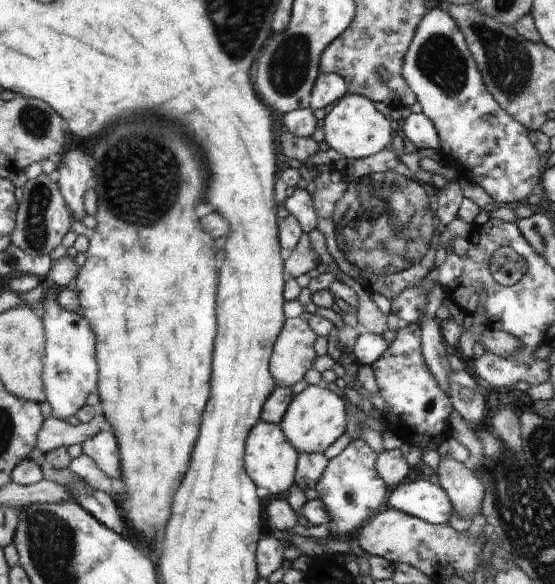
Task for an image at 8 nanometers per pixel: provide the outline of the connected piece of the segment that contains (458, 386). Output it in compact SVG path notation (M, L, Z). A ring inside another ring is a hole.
M465 369L453 371L450 376L448 394L454 406L454 412L458 412L472 430L478 431L484 416L485 395L482 393L476 381Z

